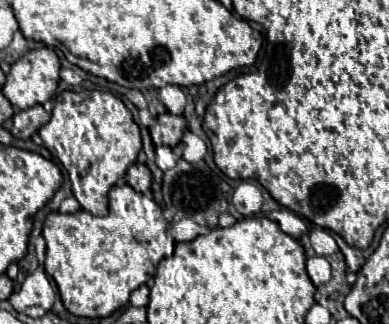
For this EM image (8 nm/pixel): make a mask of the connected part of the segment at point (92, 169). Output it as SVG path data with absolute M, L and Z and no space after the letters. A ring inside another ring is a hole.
M65 90L55 96L51 120L39 128L43 146L57 158L67 170L73 186L73 194L79 200L81 208L105 216L107 210L107 192L109 188L127 172L127 168L137 160L141 150L139 126L133 120L133 114L127 106L115 98L111 92L91 90L91 96L85 102L77 104L77 92ZM69 152L77 154L77 162L69 160Z

